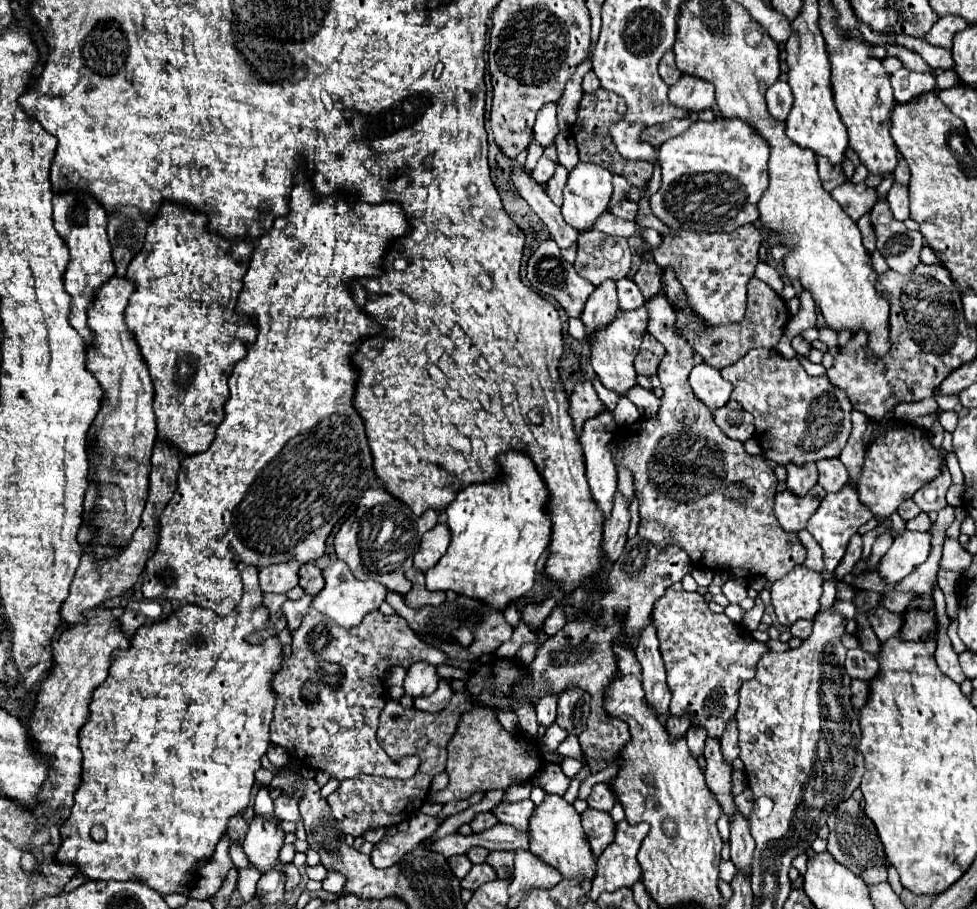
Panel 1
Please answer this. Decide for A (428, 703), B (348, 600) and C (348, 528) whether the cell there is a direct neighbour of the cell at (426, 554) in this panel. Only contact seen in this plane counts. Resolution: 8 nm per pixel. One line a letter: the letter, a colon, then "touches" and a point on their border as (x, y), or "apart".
A: apart
B: apart
C: touches (419, 544)

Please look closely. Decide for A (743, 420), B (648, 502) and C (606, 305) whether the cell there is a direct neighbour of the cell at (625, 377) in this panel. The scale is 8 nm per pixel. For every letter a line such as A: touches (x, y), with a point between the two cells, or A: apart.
A: apart
B: touches (648, 317)
C: touches (606, 326)

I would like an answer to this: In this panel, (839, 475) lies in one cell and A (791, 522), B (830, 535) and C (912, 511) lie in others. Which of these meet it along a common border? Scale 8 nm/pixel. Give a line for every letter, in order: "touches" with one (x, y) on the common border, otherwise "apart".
A: touches (822, 487)
B: touches (837, 491)
C: apart

